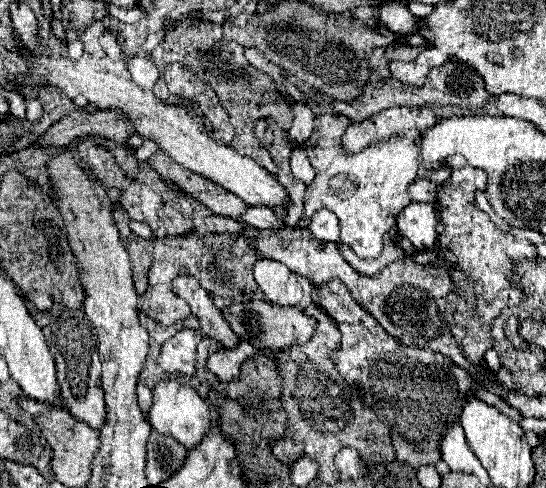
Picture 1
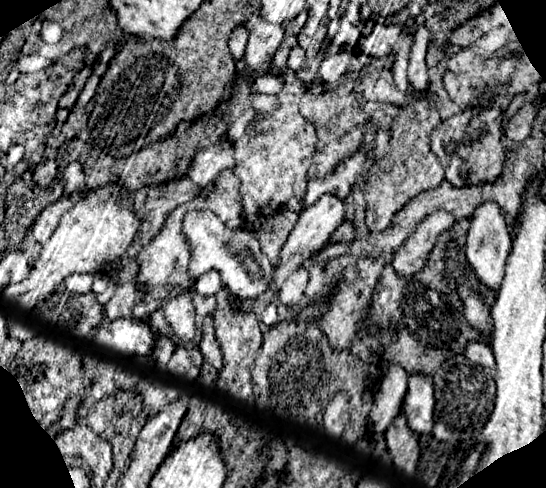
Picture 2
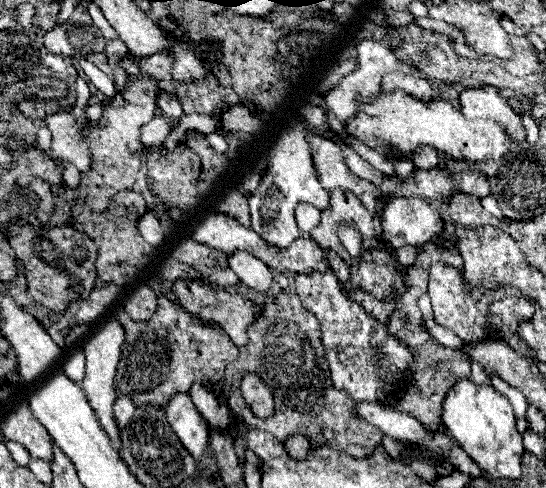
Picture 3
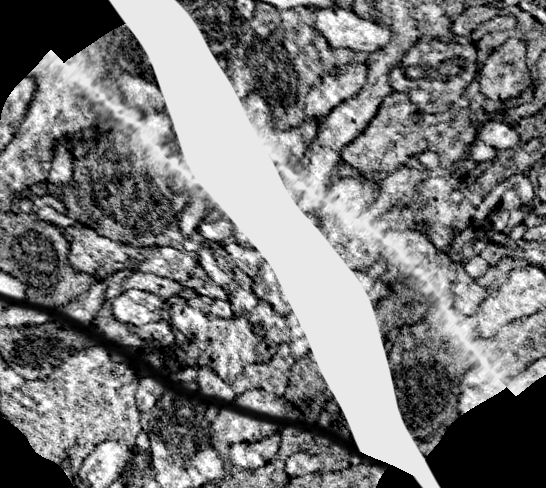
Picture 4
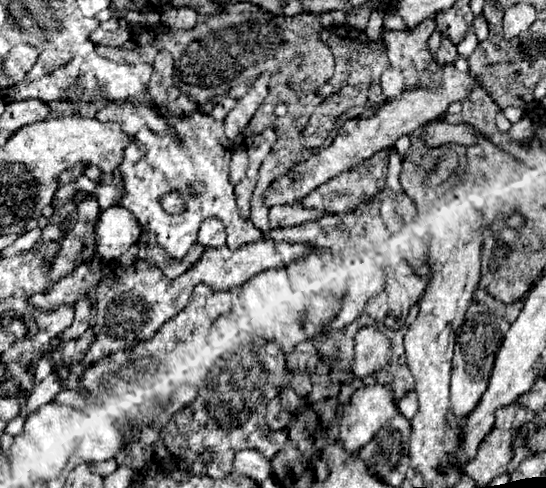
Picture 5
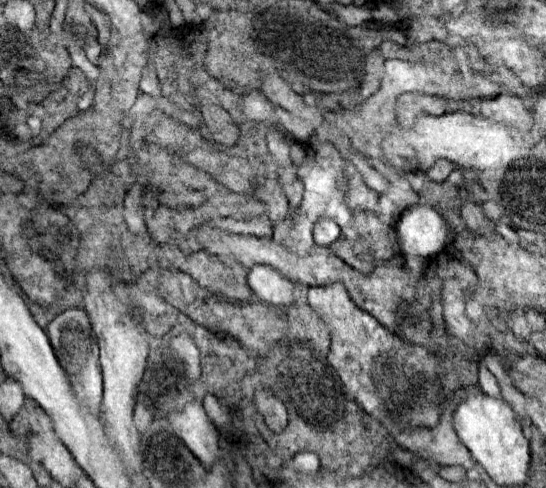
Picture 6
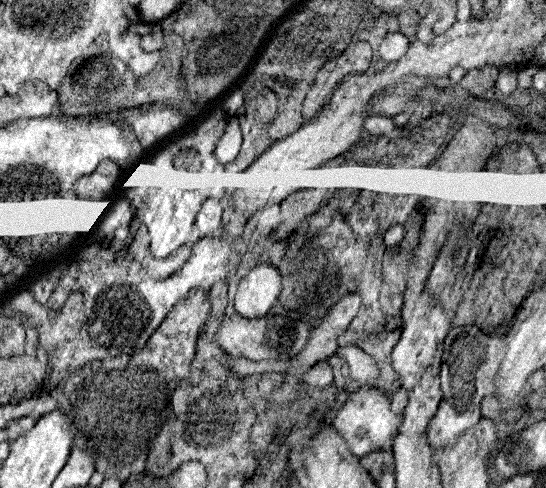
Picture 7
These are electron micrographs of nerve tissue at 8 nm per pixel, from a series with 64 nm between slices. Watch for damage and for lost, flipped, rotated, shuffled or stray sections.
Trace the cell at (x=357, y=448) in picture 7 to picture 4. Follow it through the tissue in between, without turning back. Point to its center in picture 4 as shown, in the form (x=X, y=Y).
(x=137, y=90)

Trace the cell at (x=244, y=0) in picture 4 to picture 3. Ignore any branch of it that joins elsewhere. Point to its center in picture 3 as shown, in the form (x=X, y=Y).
(x=123, y=408)

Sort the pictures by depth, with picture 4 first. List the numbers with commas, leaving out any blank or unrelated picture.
4, 2, 3, 6, 5, 1, 7

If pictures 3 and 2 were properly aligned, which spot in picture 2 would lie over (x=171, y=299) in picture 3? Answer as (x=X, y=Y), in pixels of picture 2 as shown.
(x=376, y=272)

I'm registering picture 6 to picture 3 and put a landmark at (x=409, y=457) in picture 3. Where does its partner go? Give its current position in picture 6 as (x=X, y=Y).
(x=417, y=465)

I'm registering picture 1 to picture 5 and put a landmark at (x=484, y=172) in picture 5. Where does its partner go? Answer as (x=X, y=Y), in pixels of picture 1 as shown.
(x=55, y=165)

